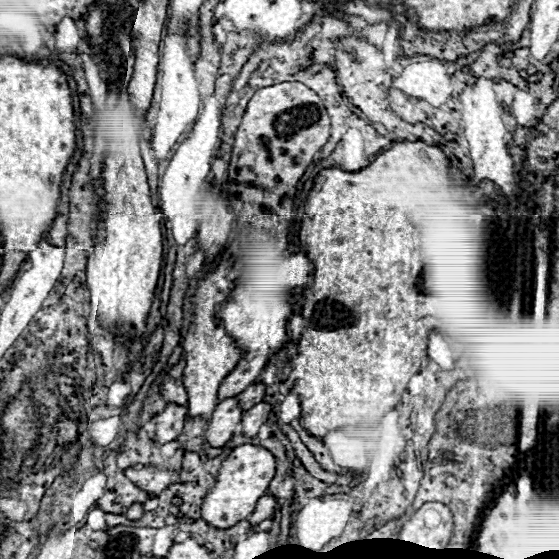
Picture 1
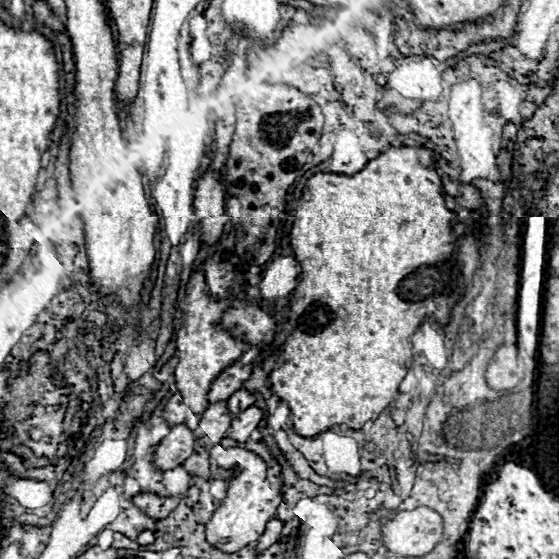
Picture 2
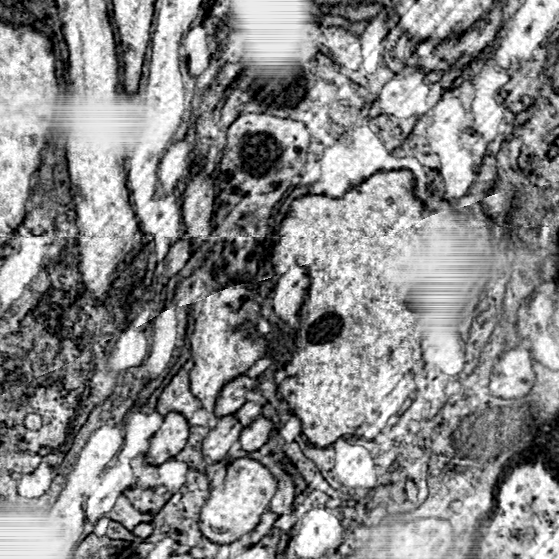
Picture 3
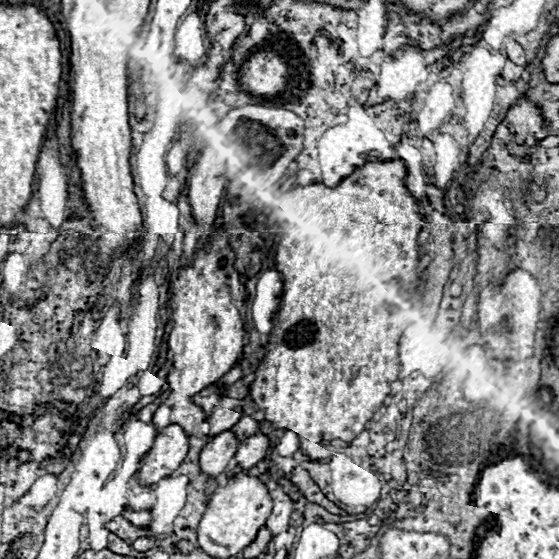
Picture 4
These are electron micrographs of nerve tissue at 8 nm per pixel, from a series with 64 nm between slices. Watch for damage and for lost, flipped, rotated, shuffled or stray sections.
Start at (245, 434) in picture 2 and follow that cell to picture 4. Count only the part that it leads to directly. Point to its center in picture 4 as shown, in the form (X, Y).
(252, 451)

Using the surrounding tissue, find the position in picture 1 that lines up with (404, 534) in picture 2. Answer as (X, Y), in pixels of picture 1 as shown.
(409, 532)

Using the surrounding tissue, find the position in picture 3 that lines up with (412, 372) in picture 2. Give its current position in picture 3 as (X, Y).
(429, 382)

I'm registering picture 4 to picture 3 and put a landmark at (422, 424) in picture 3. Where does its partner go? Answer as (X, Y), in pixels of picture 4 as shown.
(401, 430)

